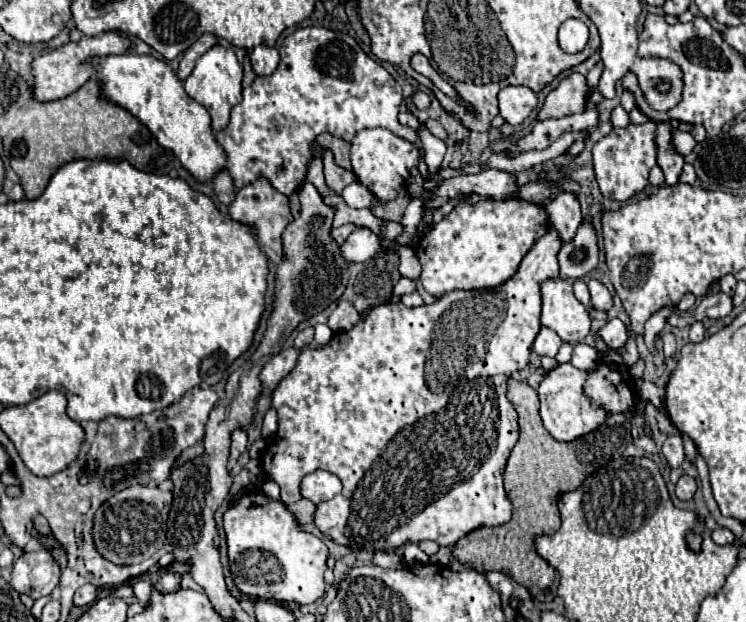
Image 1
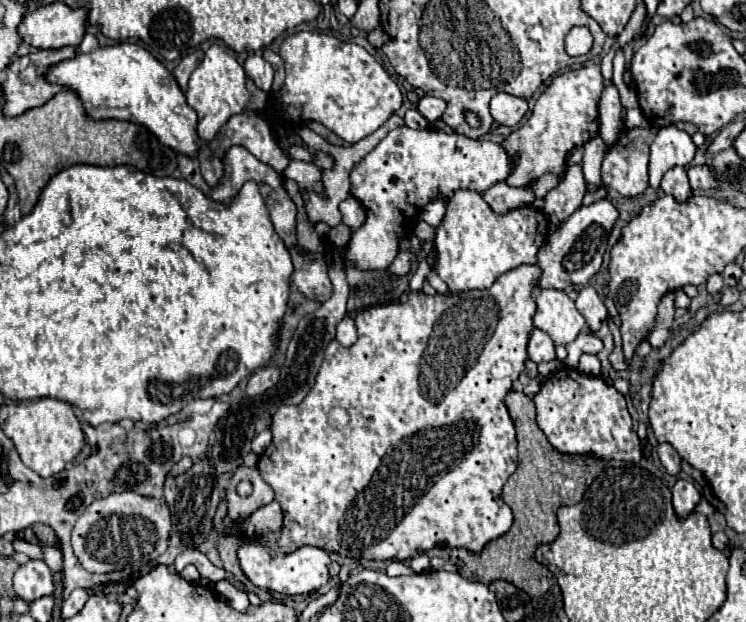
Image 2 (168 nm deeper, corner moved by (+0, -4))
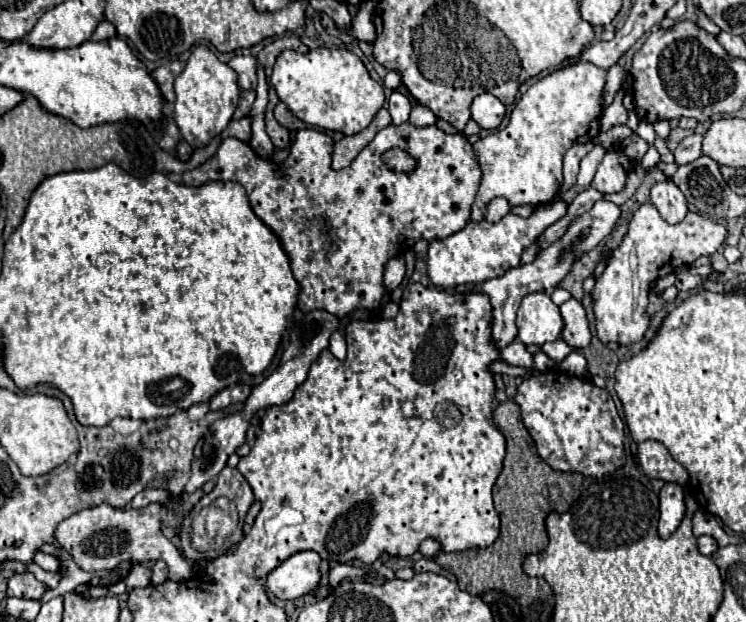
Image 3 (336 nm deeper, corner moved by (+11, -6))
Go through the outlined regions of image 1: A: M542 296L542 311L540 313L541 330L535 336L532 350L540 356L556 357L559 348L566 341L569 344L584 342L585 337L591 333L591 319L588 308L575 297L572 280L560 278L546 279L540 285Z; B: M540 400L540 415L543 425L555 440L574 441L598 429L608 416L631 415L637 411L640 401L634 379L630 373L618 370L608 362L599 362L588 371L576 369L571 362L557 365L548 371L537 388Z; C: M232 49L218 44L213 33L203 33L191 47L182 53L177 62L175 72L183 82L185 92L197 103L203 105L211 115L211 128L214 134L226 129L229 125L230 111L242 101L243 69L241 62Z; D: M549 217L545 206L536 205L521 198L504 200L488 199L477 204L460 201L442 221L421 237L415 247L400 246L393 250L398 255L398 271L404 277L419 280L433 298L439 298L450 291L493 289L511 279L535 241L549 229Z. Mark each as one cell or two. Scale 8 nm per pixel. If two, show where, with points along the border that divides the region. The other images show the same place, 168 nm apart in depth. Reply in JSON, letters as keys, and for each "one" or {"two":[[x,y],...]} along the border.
{"A":{"two":[[542,326],[550,328],[563,341]]},"B":{"two":[[586,371],[582,384],[583,394],[592,406],[608,415]]},"C":{"two":[[217,44],[211,46],[195,62],[184,82]]},"D":{"two":[[414,247],[413,250],[421,267],[418,279]]}}

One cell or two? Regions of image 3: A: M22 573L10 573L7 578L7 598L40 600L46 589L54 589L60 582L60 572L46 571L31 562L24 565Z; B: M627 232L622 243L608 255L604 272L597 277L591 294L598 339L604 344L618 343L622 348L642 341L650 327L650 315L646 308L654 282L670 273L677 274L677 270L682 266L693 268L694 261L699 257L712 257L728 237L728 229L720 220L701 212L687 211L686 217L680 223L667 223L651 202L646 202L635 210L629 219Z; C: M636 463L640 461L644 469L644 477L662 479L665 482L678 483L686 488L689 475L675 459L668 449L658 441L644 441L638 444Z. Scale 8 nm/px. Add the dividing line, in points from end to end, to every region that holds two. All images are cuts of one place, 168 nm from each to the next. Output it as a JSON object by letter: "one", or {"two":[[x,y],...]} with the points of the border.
{"A":{"two":[[23,568],[29,570],[47,588]]},"B":"one","C":"one"}

